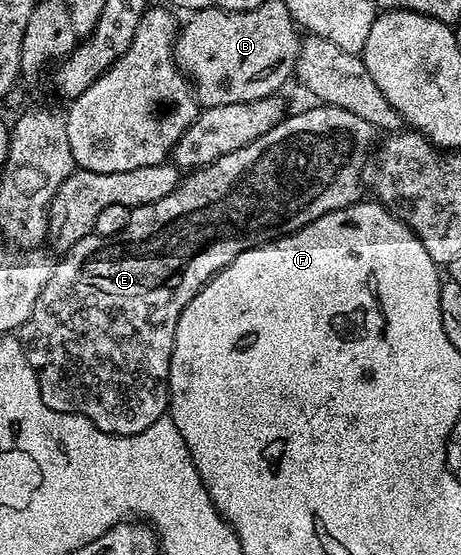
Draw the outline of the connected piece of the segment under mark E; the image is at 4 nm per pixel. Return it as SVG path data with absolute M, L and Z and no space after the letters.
M313 105L307 111L302 111L299 115L287 114L282 122L278 123L264 137L244 145L244 149L236 149L236 153L222 155L214 163L209 163L207 167L199 167L191 170L190 175L179 182L168 197L160 197L152 205L140 205L131 210L128 217L128 225L124 232L123 243L115 242L113 245L102 245L106 247L94 247L96 242L93 234L84 236L76 245L72 245L70 250L65 252L55 262L52 277L48 277L48 285L40 289L40 297L36 297L36 305L28 317L28 321L20 328L20 338L22 340L22 352L28 357L28 365L36 373L40 381L40 397L44 397L44 405L48 409L56 409L60 413L72 413L73 415L83 415L100 429L109 435L135 435L144 429L148 429L158 419L163 418L168 411L168 400L170 397L170 386L168 385L168 373L170 372L170 358L174 348L174 338L176 337L176 325L180 321L180 313L204 289L208 281L216 273L220 273L240 253L244 253L253 247L259 247L265 243L271 243L274 239L283 239L294 231L307 227L312 221L316 221L321 215L332 213L336 209L351 207L359 202L362 187L358 184L358 178L362 175L362 166L366 163L366 158L371 158L376 147L376 129L368 121L356 117L356 113L348 113L348 109L339 107L327 107L325 105Z

